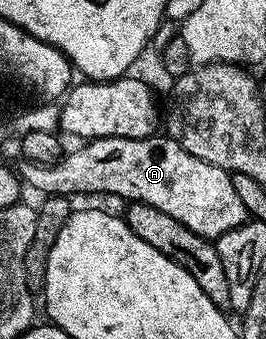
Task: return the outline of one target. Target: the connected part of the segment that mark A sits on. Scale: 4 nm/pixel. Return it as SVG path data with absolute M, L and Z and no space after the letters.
M155 134L144 138L100 137L81 146L83 148L78 148L75 152L67 151L55 164L33 164L22 160L16 171L23 185L27 189L35 188L42 192L43 197L75 198L74 196L82 196L85 192L107 192L110 196L119 196L122 202L156 206L156 210L164 210L164 214L176 218L176 222L184 222L188 230L212 241L217 241L228 230L236 230L248 219L244 203L240 202L239 195L233 190L231 173L188 154L188 150L181 148L169 135Z

